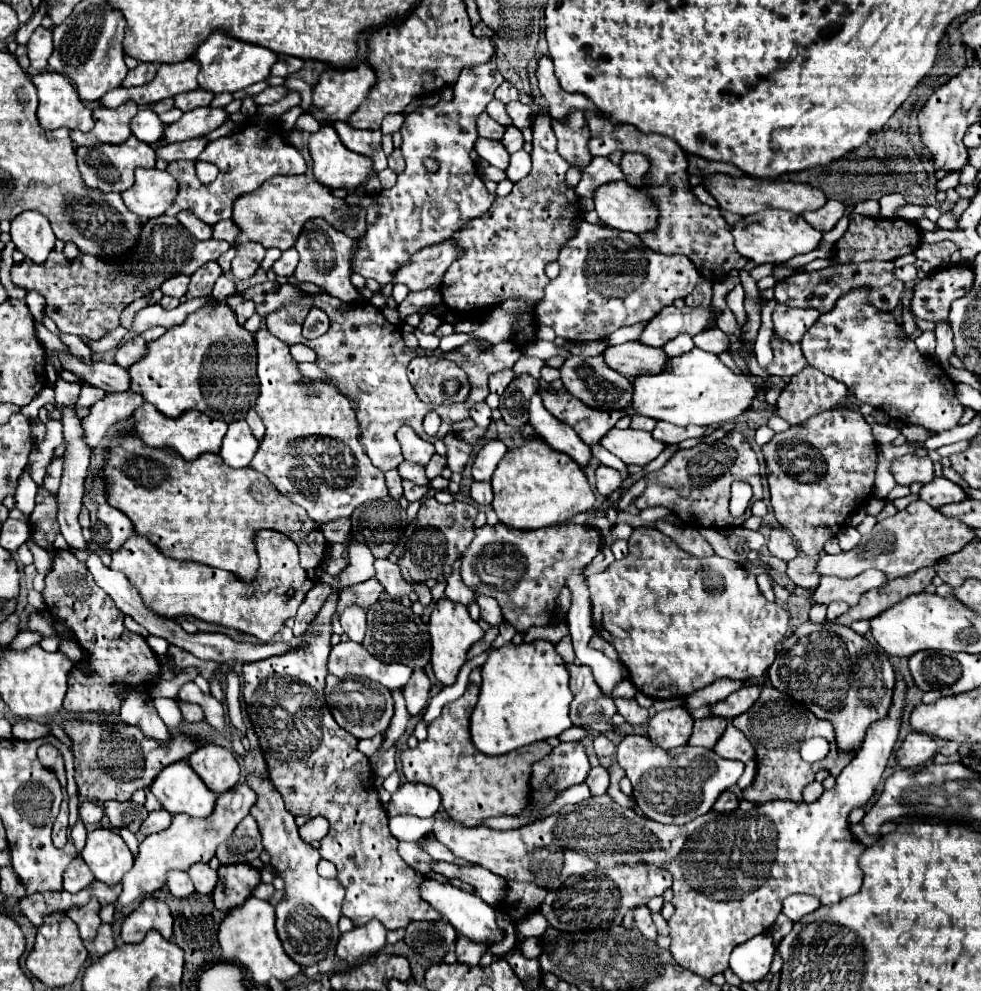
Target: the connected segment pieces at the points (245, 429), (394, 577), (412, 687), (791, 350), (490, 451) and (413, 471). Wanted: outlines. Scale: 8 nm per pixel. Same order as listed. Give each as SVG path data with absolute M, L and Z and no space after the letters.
M234 421L228 425L228 433L222 441L220 457L230 465L230 467L248 467L254 453L258 449L258 439L254 437L250 425L242 421Z
M378 559L374 563L376 567L376 579L384 585L386 593L390 597L404 597L404 595L410 595L410 593L416 593L418 595L418 601L422 605L428 605L432 601L430 597L430 589L424 585L424 583L410 583L402 577L402 571L396 563L388 561L388 559Z
M416 669L410 681L402 687L402 695L406 699L406 707L410 715L422 713L422 709L428 703L428 691L430 691L430 679L422 669Z
M772 337L772 351L774 361L766 367L766 373L770 375L796 375L806 365L806 359L802 361L800 343L788 343L780 337Z
M488 439L476 453L476 459L472 463L472 477L476 481L490 479L498 461L504 457L506 451L508 451L508 447L500 439Z
M402 461L398 465L398 473L400 473L402 479L408 479L408 481L412 481L416 485L430 485L430 481L424 475L424 467L418 467L418 465L410 463L410 461Z

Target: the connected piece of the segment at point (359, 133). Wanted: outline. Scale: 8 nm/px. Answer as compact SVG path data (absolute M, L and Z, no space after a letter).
M336 121L334 123L334 129L336 133L340 135L342 143L354 151L354 153L360 153L360 155L368 155L372 161L374 161L374 171L380 173L382 169L386 169L386 155L380 147L380 139L382 139L382 133L380 131L362 131L362 129L354 129L350 127L348 123L344 121Z

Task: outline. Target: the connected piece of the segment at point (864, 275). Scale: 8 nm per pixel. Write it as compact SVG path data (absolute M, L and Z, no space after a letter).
M862 261L862 263L844 263L844 265L820 269L820 271L810 271L810 273L804 271L804 273L792 275L790 279L778 281L774 291L776 291L778 303L786 303L790 307L810 307L820 313L826 313L834 307L838 295L848 293L850 289L856 289L860 285L866 285L872 289L870 301L874 303L876 309L886 311L886 313L892 313L898 307L898 303L902 301L902 293L906 289L904 283L894 275L894 263Z

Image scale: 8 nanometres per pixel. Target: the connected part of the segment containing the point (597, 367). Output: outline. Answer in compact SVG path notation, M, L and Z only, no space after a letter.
M570 357L560 367L560 379L568 393L572 393L576 399L580 399L584 405L598 409L598 411L628 411L630 399L632 399L632 383L612 371L602 357Z

